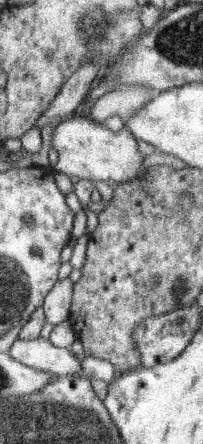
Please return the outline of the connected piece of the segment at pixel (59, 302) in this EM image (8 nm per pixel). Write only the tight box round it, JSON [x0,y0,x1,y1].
[43,277,74,327]

